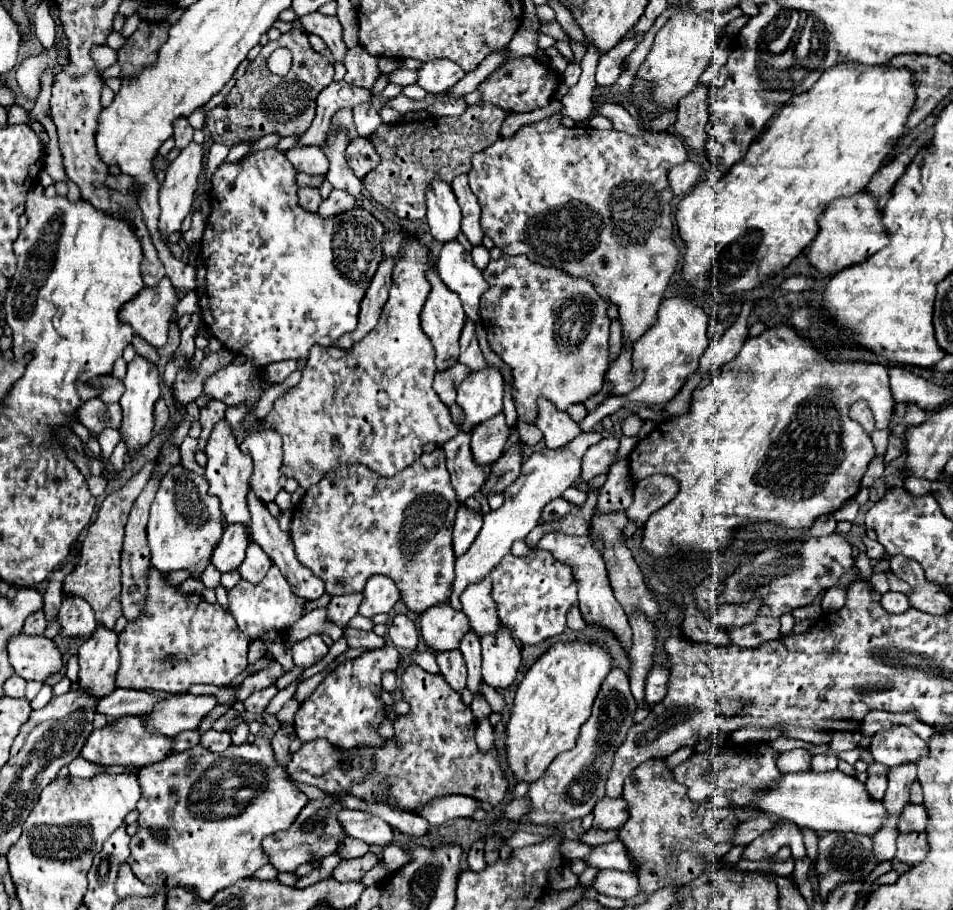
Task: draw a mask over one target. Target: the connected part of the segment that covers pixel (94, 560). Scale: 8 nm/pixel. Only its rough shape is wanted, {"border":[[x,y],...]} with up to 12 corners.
{"border":[[156,465],[103,500],[63,580],[97,622],[121,616],[119,560],[127,516]]}

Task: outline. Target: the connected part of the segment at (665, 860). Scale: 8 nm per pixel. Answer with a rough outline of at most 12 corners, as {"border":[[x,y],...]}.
{"border":[[665,758],[625,780],[619,840],[643,892],[689,884],[731,848],[733,810],[689,802]]}

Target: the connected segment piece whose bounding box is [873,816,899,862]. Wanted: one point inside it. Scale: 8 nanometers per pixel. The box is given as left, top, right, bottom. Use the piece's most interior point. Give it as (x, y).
(884, 843)

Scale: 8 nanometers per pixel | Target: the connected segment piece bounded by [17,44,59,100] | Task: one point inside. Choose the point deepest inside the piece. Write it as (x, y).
(29, 73)

